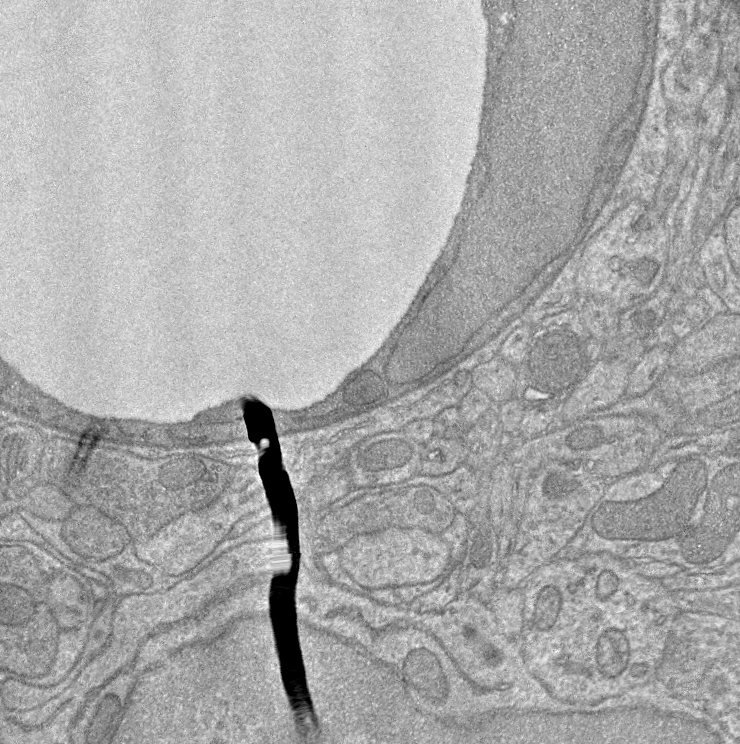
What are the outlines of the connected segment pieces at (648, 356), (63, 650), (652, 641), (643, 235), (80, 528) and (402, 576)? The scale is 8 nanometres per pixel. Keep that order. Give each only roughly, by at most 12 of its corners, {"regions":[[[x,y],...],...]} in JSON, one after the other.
{"regions":[[[669,348],[647,349],[630,372],[624,396],[640,396],[667,370]],[[95,617],[61,630],[55,658],[42,676],[21,678],[35,686],[62,681],[79,659]],[[608,552],[520,588],[526,662],[596,703],[656,677],[681,612]],[[633,200],[585,247],[581,296],[620,312],[665,281],[664,213]],[[76,507],[63,535],[75,552],[113,557],[132,542],[123,525]],[[390,526],[341,547],[343,568],[381,587],[430,582],[450,562],[440,534]]]}

